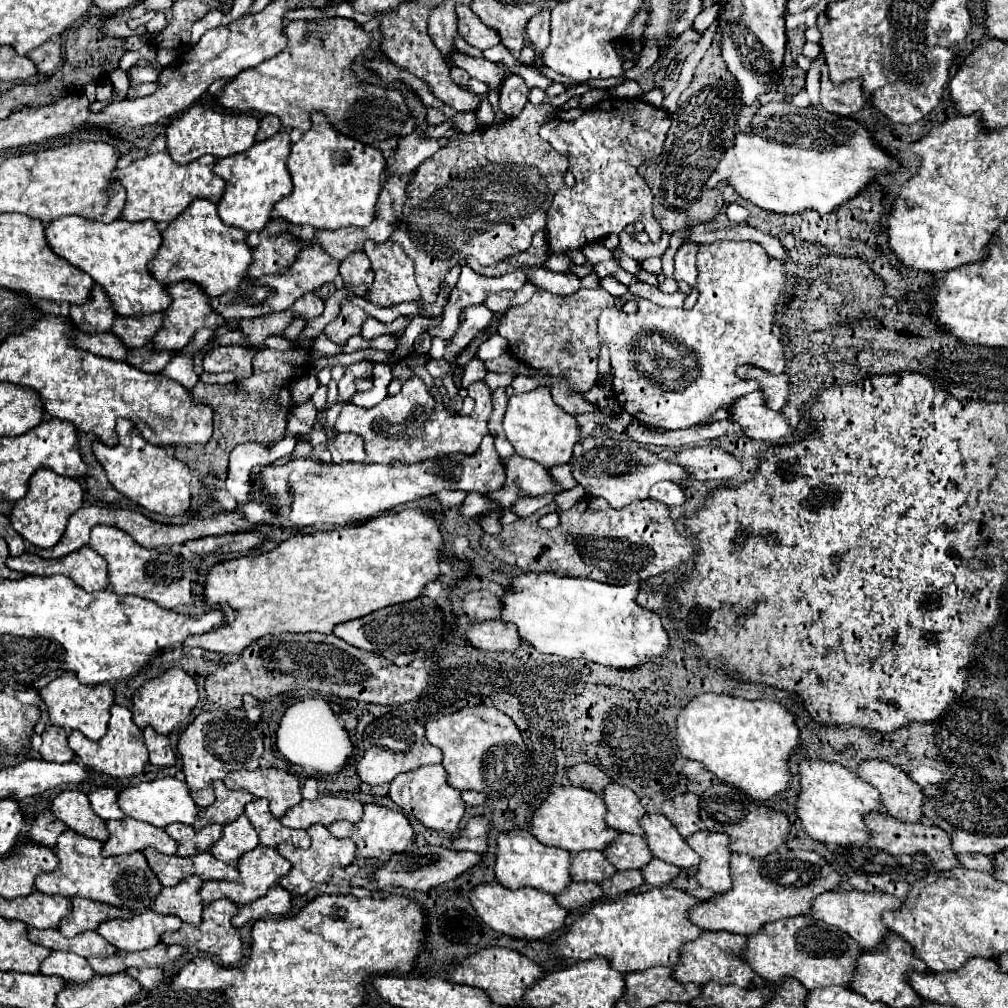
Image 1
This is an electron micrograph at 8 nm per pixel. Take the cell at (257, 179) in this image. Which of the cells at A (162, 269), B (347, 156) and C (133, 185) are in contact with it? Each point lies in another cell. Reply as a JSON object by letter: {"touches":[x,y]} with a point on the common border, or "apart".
{"A":{"touches":[226,224]},"B":{"touches":[289,176]},"C":{"touches":[220,179]}}

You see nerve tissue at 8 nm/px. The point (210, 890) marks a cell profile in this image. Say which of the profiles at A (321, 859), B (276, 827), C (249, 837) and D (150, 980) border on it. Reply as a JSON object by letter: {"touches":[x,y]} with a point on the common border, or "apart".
{"A":{"touches":[285,860]},"B":{"touches":[266,846]},"C":{"touches":[245,852]},"D":"apart"}

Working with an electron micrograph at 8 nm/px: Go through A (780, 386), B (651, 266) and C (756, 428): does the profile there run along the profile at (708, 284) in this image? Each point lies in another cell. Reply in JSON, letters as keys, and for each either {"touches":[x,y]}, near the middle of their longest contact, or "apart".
{"A":{"touches":[753,379]},"B":"apart","C":{"touches":[741,396]}}

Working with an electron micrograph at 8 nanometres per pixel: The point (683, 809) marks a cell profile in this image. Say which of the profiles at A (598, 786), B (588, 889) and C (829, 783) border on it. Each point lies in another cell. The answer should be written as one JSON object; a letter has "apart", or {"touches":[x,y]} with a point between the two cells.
{"A":"apart","B":"apart","C":"apart"}

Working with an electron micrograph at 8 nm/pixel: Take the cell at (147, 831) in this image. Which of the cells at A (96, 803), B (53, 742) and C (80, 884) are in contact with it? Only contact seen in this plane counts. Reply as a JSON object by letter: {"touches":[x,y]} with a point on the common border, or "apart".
{"A":{"touches":[114,819]},"B":"apart","C":{"touches":[118,854]}}

